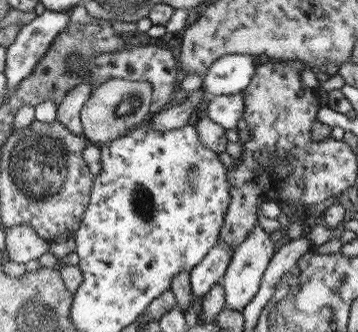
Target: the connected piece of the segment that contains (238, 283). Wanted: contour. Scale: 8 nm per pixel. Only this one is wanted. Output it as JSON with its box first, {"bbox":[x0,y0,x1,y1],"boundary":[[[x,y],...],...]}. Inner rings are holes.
{"bbox":[221,223,275,313],"boundary":[[[255,223],[253,231],[247,235],[247,239],[235,247],[235,255],[231,259],[231,265],[229,265],[229,269],[221,281],[221,287],[225,291],[225,309],[233,309],[237,313],[243,313],[243,309],[251,303],[251,299],[255,299],[259,285],[261,285],[263,271],[267,269],[269,261],[275,255],[273,245],[275,243],[269,239],[269,235],[259,227],[259,223]]]}

